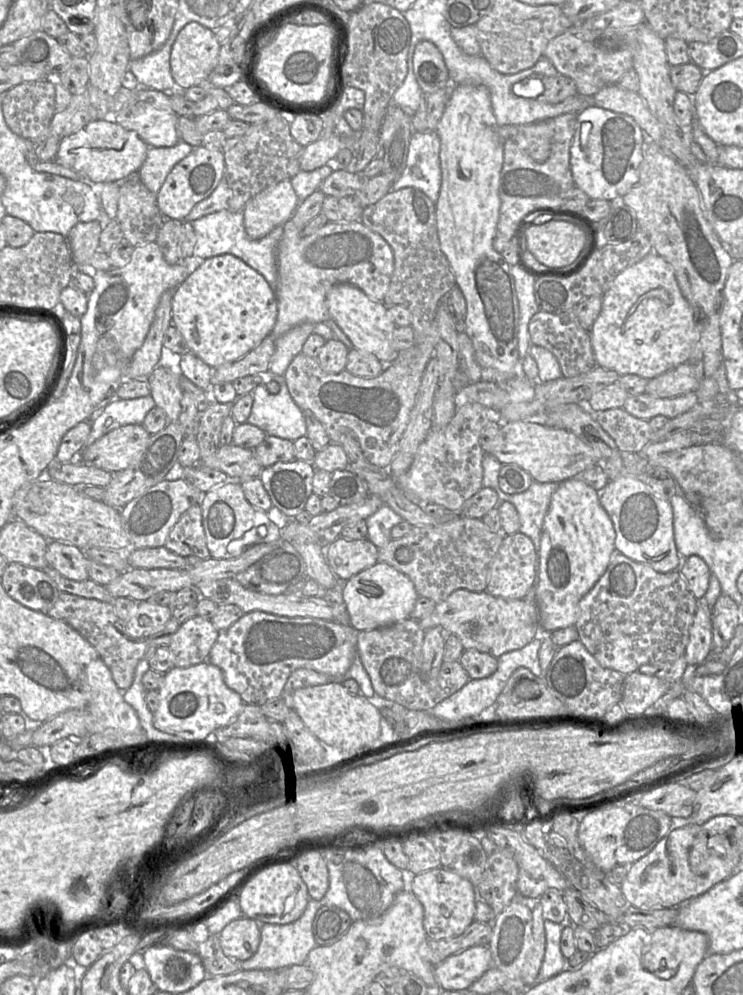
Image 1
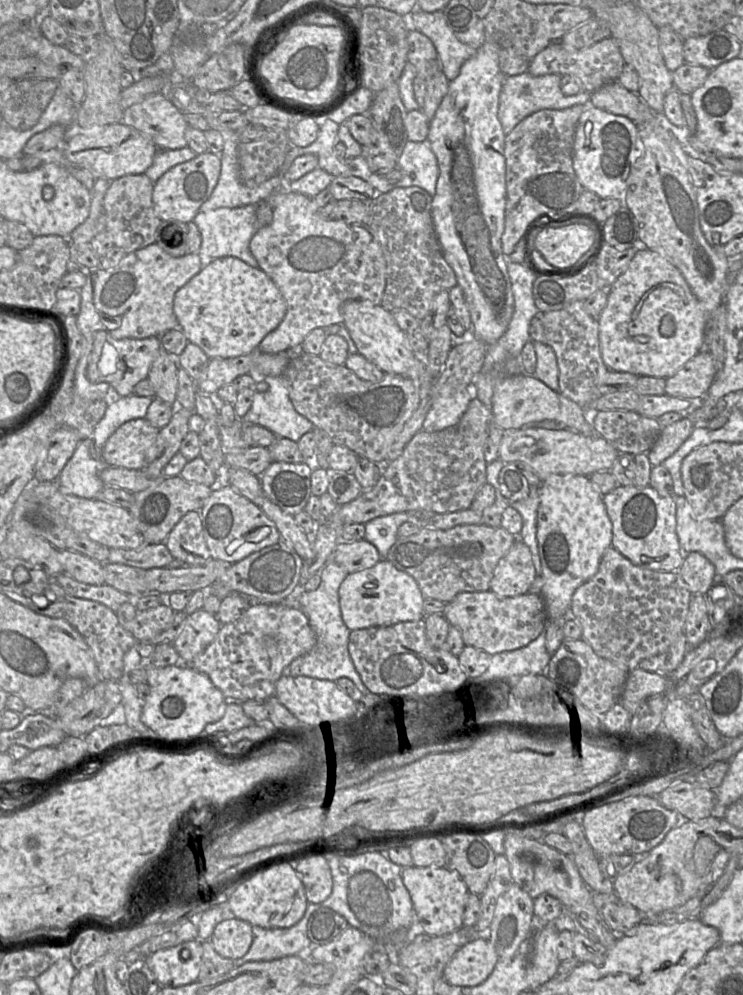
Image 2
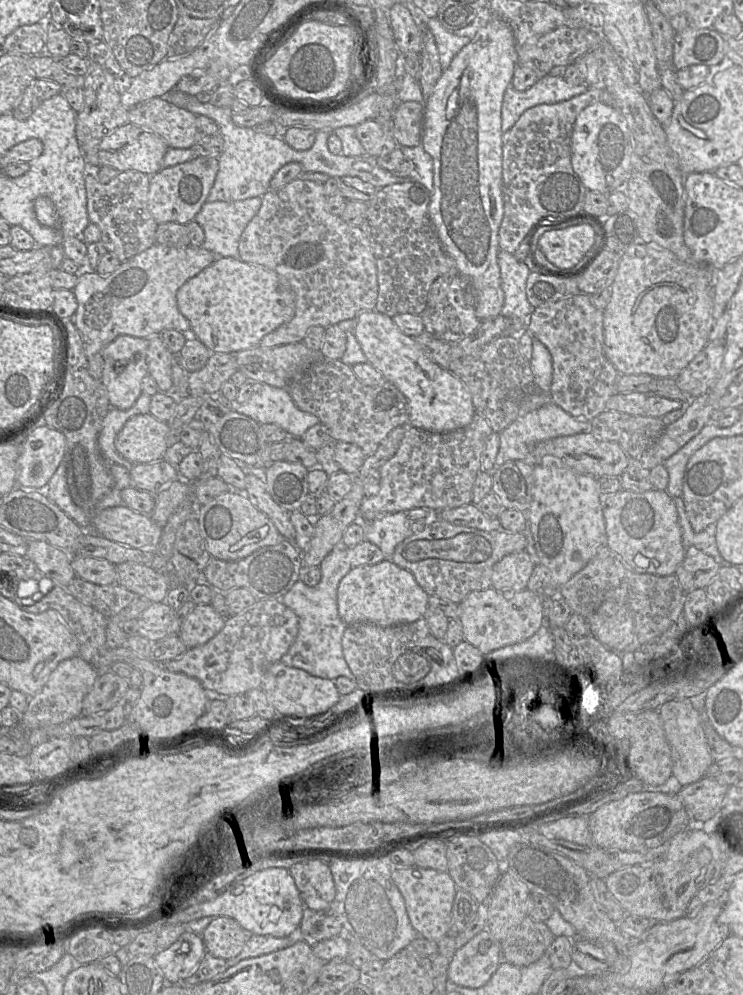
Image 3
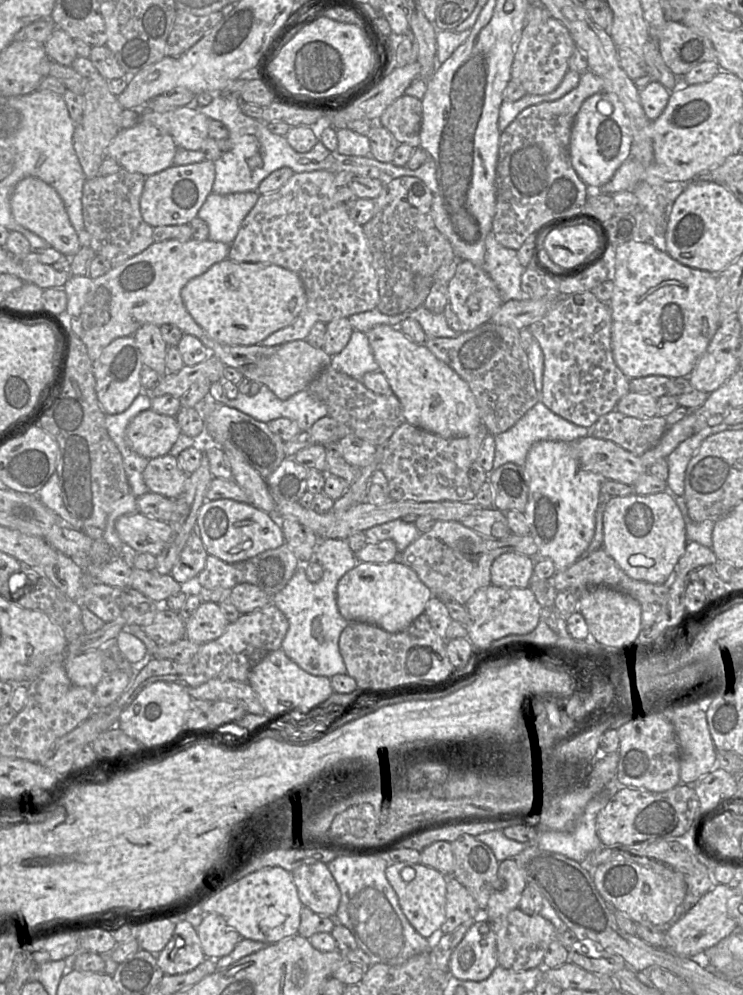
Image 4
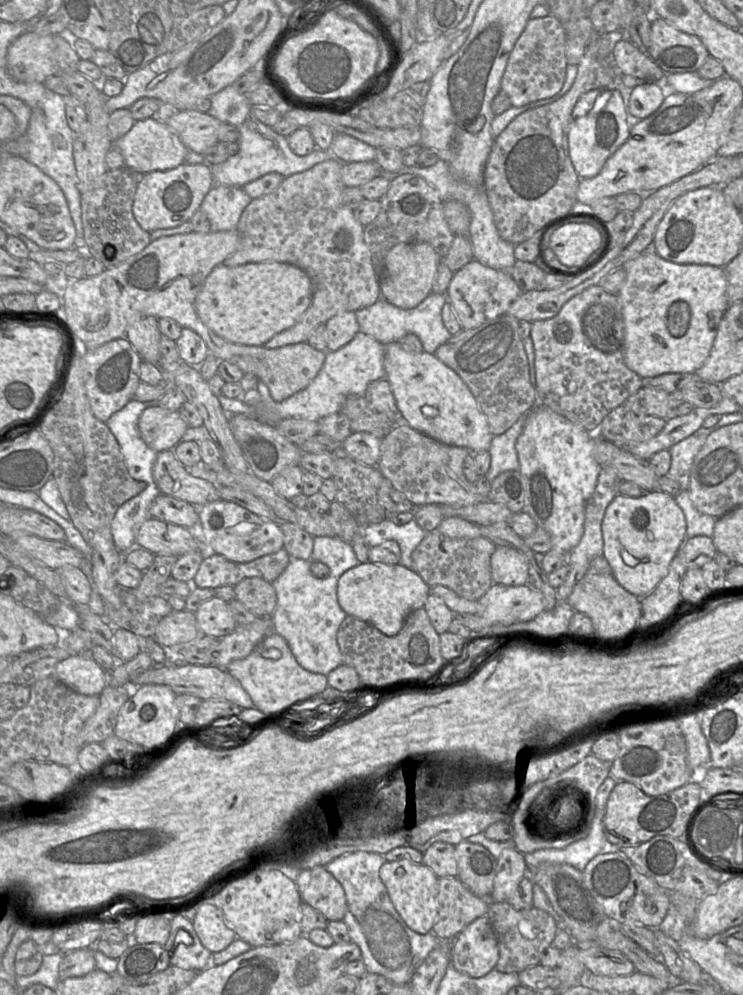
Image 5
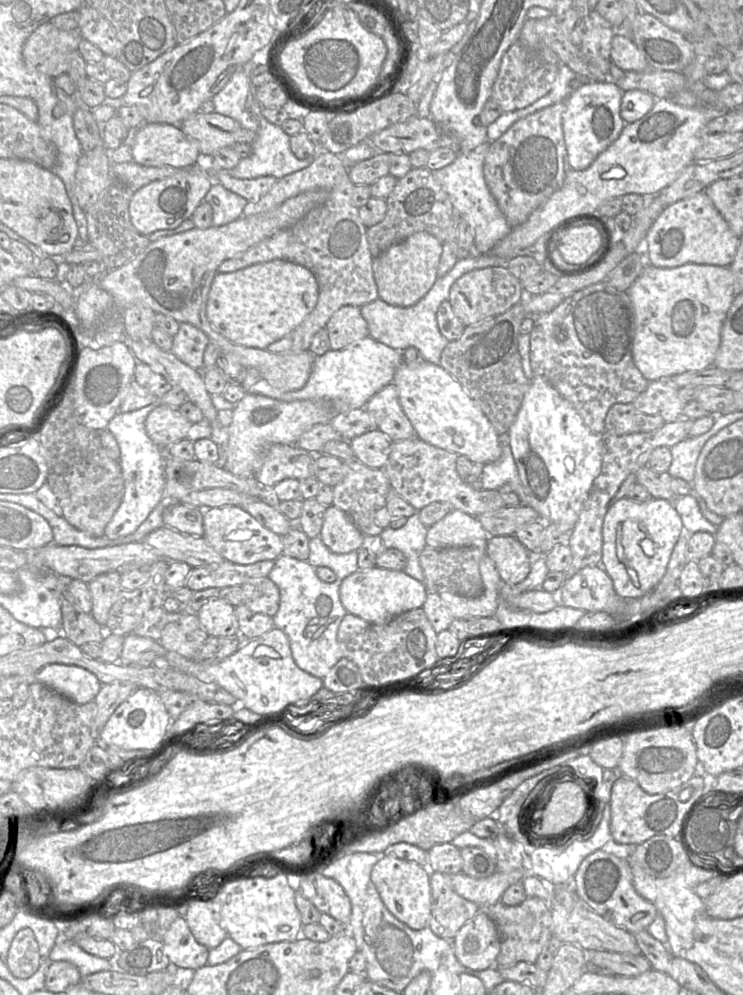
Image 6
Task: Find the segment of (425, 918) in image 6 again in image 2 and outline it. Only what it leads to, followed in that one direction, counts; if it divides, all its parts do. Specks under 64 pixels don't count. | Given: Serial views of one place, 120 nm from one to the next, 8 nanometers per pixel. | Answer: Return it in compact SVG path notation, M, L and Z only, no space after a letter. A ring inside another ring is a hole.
M434 866L402 868L402 881L413 904L414 931L430 936L444 936L463 927L463 914L469 891L456 871Z

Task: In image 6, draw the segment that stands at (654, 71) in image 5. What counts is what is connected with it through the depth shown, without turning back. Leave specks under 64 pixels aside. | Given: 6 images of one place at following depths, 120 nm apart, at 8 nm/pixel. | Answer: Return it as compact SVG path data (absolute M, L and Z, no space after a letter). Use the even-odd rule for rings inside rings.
M616 34L612 39L611 60L625 72L644 72L649 65L631 37Z

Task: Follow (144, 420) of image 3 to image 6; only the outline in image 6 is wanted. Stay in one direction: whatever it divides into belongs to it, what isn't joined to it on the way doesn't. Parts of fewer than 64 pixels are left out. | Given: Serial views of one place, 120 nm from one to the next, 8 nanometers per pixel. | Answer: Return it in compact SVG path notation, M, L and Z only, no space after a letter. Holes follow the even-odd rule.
M164 404L153 409L145 420L147 435L160 448L169 448L185 439L191 426L179 408Z

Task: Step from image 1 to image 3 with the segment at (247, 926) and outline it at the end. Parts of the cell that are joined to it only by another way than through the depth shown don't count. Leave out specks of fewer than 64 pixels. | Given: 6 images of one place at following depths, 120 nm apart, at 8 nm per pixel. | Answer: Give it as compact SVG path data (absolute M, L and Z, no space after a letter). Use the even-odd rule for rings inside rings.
M214 917L201 935L206 951L215 957L228 960L243 949L248 933L234 919Z

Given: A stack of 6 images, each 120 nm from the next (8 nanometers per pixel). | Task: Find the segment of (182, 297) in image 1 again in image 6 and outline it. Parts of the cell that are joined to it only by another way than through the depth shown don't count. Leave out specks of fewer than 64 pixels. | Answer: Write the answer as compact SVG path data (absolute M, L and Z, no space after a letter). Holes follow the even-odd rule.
M288 260L257 263L234 272L217 272L208 294L206 315L216 332L229 341L251 348L266 349L297 328L318 301L318 283L306 267Z

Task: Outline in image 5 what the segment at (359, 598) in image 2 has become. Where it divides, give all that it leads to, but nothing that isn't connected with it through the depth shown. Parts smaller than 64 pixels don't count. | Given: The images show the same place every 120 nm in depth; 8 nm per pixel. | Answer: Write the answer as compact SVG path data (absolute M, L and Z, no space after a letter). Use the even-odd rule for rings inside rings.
M367 562L359 563L341 575L337 585L337 599L348 616L362 620L384 635L393 637L401 631L410 613L425 606L429 591L430 587L412 569L400 564Z

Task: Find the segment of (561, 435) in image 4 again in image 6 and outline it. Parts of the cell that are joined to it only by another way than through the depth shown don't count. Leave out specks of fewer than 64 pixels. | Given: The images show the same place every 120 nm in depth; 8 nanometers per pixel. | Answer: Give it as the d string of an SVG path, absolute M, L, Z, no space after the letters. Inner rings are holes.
M508 432L499 435L499 443L502 448L500 458L495 462L484 465L481 476L483 490L498 490L506 483L520 482Z

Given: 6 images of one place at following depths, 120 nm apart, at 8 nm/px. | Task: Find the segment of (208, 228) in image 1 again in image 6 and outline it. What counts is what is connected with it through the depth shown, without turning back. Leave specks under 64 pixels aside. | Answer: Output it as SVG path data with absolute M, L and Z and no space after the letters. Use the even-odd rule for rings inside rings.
M213 182L204 200L213 209L213 226L222 226L243 216L243 209L248 202L216 182Z

